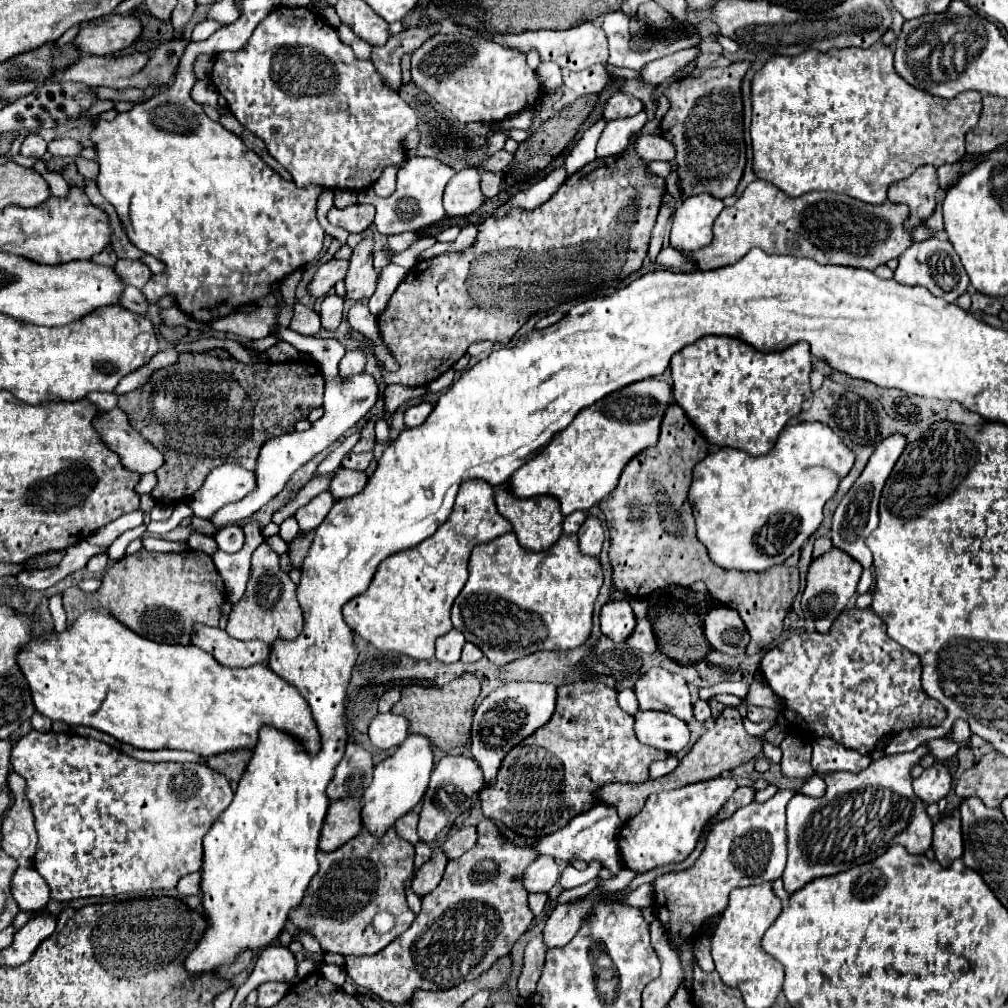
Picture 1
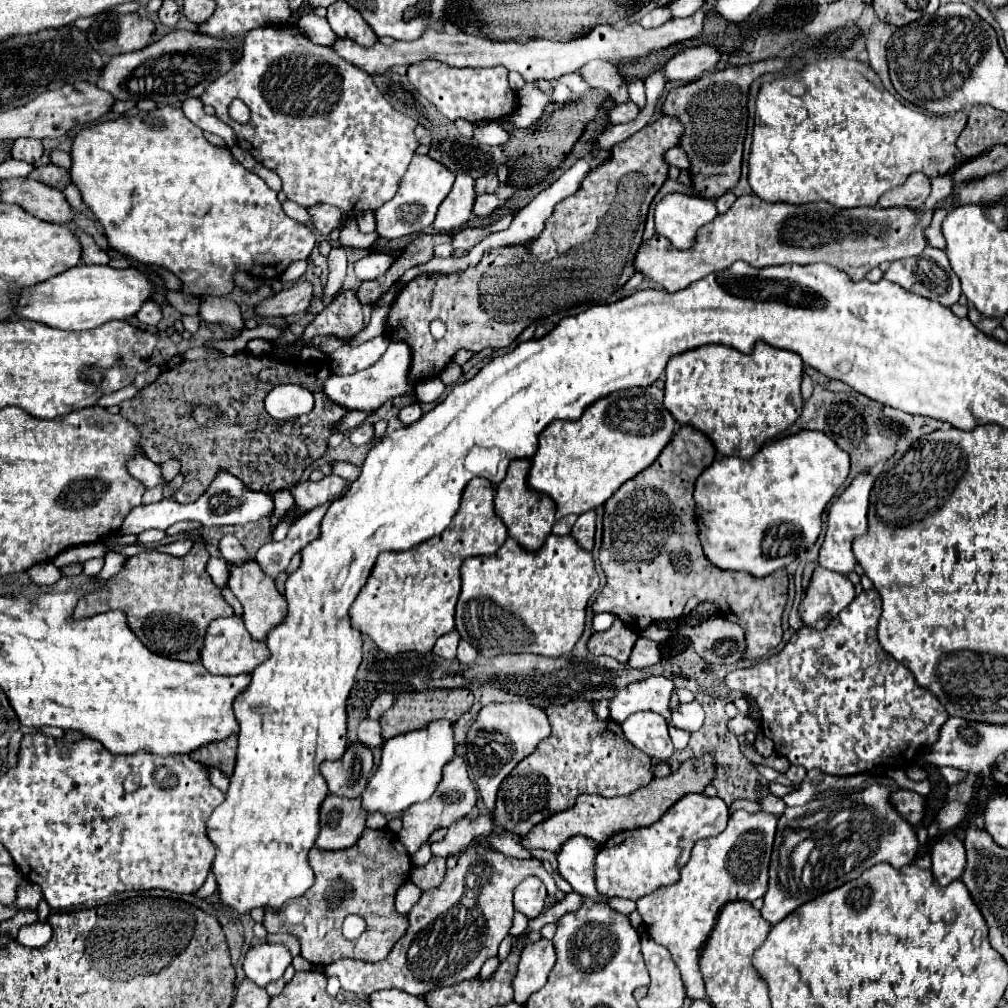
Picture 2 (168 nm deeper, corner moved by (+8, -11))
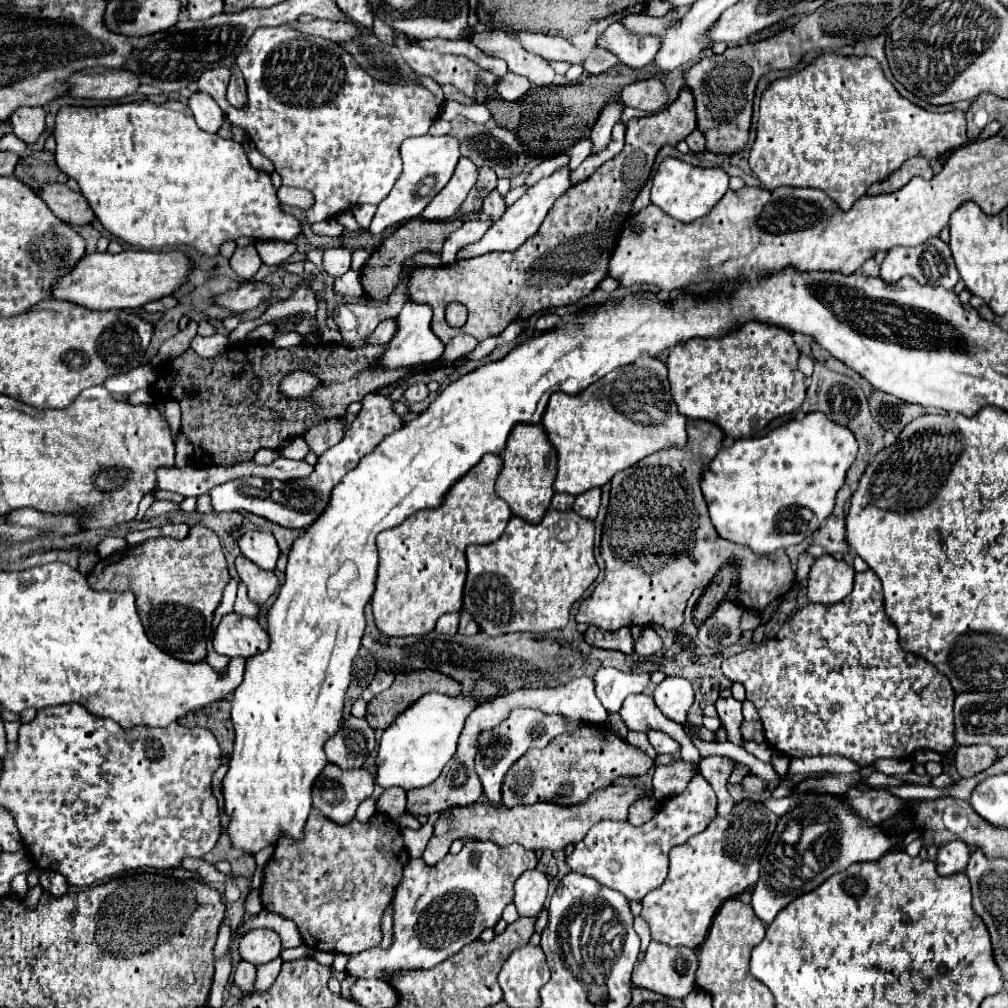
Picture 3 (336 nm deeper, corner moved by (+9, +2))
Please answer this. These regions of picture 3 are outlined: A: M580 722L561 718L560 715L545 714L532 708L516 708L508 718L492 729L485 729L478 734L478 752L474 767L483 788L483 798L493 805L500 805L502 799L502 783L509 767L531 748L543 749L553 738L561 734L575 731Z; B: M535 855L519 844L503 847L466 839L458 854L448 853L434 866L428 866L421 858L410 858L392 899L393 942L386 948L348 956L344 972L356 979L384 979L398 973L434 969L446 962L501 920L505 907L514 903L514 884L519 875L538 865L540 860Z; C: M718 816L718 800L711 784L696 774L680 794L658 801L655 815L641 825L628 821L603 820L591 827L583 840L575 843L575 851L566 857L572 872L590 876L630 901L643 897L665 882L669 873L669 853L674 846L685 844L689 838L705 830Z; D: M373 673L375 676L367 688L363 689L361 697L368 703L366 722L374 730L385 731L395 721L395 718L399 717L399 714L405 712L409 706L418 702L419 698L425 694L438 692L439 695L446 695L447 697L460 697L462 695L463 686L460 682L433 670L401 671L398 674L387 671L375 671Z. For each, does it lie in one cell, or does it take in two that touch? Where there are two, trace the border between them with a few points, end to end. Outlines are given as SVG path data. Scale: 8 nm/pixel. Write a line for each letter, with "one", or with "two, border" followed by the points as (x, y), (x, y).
A: one
B: one
C: one
D: two, border (395, 674), (390, 686), (377, 693), (367, 702)

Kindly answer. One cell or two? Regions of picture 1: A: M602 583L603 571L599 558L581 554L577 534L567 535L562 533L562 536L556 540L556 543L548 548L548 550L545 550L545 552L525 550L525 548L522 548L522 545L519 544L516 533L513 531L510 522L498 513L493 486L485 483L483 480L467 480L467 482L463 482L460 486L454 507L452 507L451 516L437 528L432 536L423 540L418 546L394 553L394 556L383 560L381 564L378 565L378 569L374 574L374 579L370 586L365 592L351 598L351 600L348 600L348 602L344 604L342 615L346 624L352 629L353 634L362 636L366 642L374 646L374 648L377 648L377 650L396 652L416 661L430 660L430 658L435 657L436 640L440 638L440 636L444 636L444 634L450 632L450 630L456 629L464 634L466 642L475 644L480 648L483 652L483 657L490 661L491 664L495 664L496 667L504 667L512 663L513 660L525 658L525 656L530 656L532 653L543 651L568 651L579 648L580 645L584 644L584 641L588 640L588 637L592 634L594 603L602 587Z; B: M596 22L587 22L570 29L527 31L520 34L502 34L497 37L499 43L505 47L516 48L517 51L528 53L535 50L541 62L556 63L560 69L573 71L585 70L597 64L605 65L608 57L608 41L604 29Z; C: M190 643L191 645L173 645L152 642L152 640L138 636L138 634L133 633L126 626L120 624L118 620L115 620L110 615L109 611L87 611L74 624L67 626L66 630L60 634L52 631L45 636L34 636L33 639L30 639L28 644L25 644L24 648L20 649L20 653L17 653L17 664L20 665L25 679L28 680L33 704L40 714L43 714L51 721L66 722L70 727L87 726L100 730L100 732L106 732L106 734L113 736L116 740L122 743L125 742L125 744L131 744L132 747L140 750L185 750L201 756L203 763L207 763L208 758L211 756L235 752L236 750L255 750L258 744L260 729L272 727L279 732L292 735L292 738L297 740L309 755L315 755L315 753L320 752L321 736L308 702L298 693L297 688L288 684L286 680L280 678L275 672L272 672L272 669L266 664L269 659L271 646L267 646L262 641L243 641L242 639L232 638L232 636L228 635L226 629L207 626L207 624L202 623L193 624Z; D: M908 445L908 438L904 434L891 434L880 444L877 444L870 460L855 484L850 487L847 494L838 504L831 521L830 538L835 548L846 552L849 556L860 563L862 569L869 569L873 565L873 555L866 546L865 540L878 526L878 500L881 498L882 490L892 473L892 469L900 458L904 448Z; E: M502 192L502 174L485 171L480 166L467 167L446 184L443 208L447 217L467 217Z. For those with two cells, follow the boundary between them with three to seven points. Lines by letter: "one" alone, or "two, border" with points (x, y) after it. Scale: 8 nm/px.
A: two, border (512, 531), (478, 543), (471, 550), (467, 559), (467, 579), (450, 609), (453, 628)
B: one
C: two, border (191, 645), (207, 651), (221, 665), (227, 667), (243, 667), (259, 662), (265, 663)
D: one
E: two, border (480, 169), (478, 171), (479, 185), (486, 199)

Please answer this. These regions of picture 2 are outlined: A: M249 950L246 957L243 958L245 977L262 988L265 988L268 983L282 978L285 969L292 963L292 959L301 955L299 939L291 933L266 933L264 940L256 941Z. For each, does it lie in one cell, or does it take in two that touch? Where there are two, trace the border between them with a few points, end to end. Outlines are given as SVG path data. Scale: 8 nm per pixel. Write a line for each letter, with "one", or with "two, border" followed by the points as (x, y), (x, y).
A: two, border (262, 940), (283, 944), (293, 957)

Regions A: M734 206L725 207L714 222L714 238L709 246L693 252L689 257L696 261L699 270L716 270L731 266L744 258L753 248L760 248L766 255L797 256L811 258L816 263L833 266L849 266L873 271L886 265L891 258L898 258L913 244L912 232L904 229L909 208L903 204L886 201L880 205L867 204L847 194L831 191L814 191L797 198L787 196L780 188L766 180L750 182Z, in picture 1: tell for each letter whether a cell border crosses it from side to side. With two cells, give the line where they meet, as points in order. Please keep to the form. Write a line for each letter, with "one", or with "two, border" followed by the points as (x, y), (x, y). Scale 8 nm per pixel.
A: one

